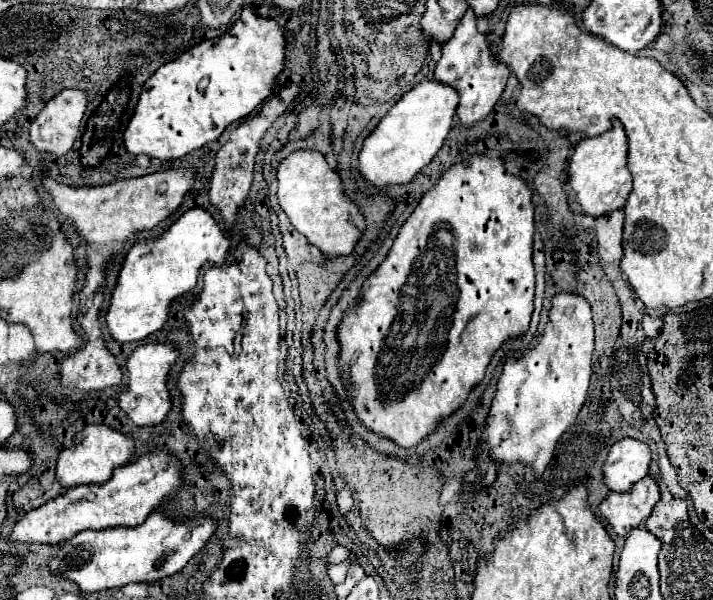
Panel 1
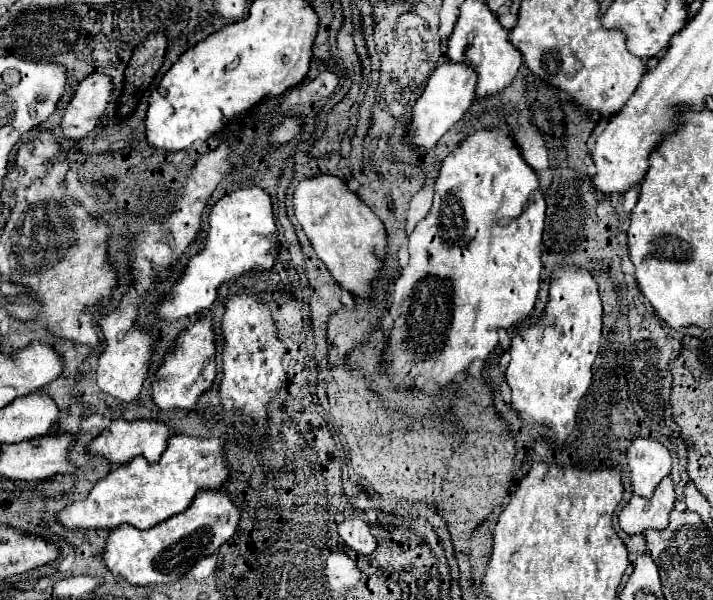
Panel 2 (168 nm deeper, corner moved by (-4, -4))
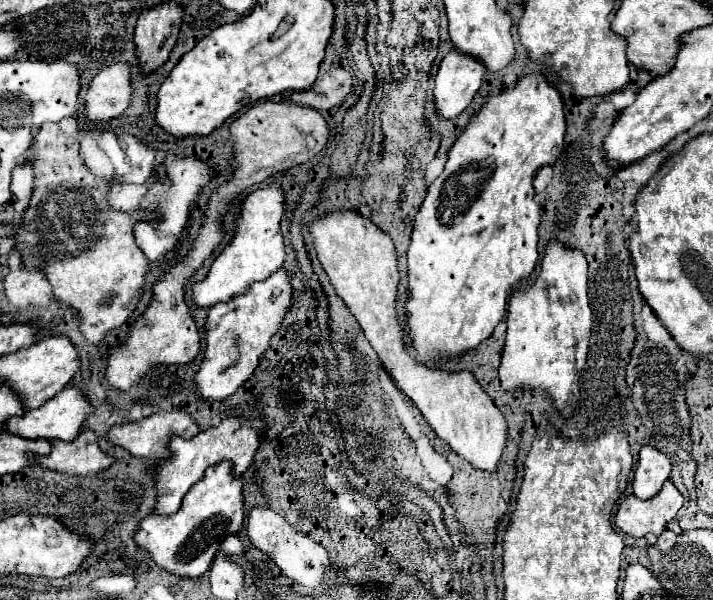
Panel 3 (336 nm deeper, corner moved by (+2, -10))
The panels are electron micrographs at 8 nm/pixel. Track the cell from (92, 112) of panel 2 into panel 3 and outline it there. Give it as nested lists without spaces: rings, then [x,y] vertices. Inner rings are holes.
[[[116,62],[104,68],[98,76],[94,76],[88,92],[86,92],[86,118],[88,126],[96,126],[98,122],[108,122],[120,116],[132,100],[132,82],[130,82],[130,64]]]

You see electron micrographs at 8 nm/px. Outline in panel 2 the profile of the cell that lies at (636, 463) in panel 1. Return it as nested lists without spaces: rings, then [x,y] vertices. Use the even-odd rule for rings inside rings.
[[[636,438],[626,450],[632,492],[650,498],[658,482],[670,474],[670,454],[660,442]]]

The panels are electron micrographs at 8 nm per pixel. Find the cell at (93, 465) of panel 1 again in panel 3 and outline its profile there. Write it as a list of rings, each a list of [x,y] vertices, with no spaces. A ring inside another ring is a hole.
[[[182,408],[182,410],[172,410],[172,412],[156,412],[148,418],[142,418],[138,422],[130,422],[130,424],[122,424],[122,426],[114,426],[108,434],[112,444],[118,444],[122,448],[126,448],[132,456],[136,458],[144,458],[144,460],[164,460],[170,458],[170,450],[168,450],[168,442],[174,436],[182,436],[182,438],[192,438],[200,432],[198,424],[192,420],[192,416]]]

